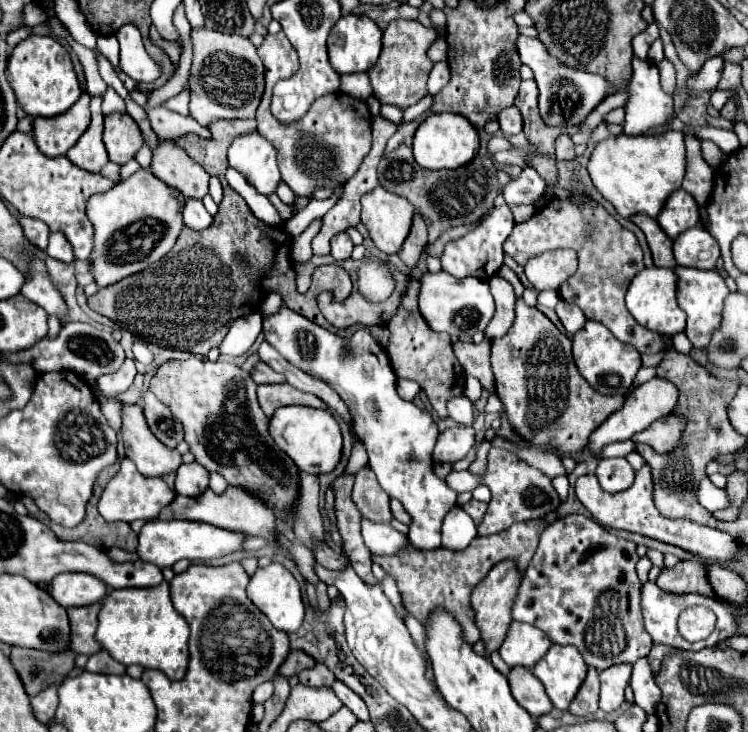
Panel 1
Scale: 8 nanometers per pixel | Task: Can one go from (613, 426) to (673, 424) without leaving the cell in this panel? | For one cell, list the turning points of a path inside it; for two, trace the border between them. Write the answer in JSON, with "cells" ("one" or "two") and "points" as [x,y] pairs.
{"cells":"two","points":[[631,439],[632,435],[644,431],[654,421],[674,412]]}

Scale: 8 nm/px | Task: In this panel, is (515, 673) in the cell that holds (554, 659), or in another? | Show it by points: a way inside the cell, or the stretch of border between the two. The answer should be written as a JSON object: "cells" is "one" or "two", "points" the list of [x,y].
{"cells":"two","points":[[531,668],[532,673],[542,682],[553,708]]}

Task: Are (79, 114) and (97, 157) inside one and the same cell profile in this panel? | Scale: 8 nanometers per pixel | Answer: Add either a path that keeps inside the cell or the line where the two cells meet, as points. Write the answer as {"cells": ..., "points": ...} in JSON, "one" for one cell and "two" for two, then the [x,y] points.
{"cells":"two","points":[[67,156],[67,152],[76,145],[78,139],[82,137],[90,126],[91,111],[89,104],[91,96]]}

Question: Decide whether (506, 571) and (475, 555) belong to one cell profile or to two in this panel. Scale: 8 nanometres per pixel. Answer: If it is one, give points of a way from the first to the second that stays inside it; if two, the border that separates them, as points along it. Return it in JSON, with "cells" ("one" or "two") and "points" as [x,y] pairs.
{"cells":"two","points":[[482,581],[490,572],[490,569],[493,569],[496,563],[502,562],[504,559],[513,559],[515,562],[518,562],[518,569],[523,578]]}

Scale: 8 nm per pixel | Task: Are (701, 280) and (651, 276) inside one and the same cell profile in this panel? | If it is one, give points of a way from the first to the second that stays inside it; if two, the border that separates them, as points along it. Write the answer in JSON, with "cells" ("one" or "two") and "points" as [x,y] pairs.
{"cells":"two","points":[[675,268],[675,274],[677,274],[679,279],[677,300],[679,306],[684,310],[684,313],[686,313],[687,315],[685,332]]}

